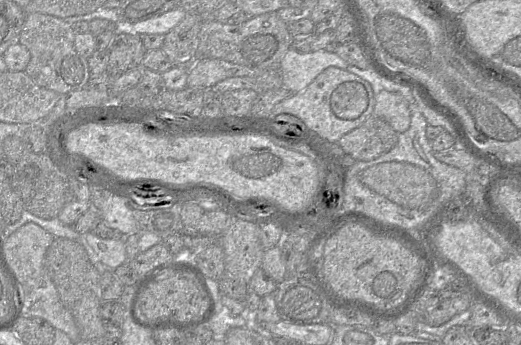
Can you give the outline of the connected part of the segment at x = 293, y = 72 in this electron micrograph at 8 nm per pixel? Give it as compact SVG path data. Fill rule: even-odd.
M290 48L279 63L283 88L291 93L298 93L306 87L326 68L346 69L349 64L335 52L318 50L299 53Z

